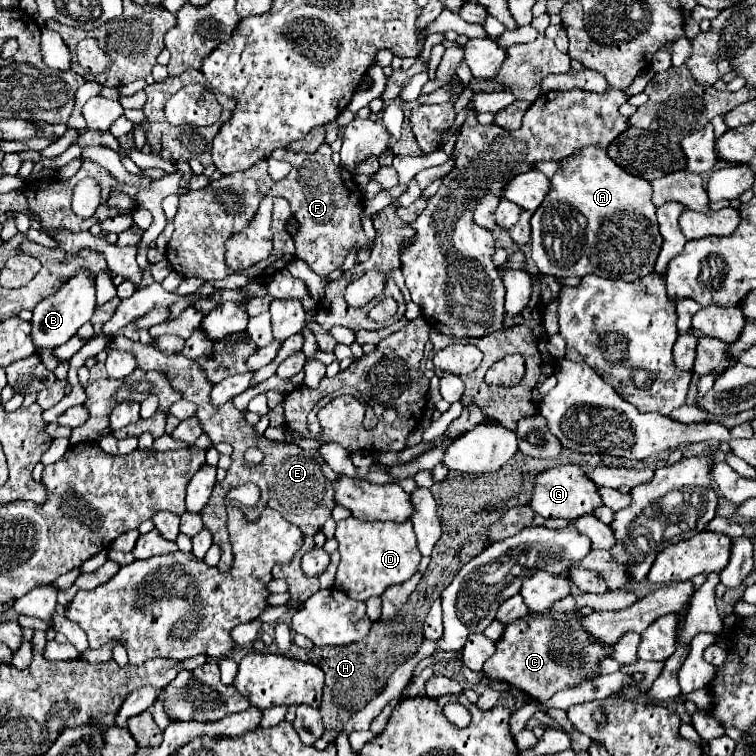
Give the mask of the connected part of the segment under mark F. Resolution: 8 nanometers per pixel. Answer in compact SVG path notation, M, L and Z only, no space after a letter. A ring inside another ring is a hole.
M321 145L315 153L293 153L289 149L276 149L273 159L283 159L291 163L291 173L277 181L269 193L273 197L285 197L291 203L293 217L299 223L299 233L293 235L297 257L303 259L317 275L329 275L333 269L341 267L351 251L373 249L361 219L361 191L353 183L353 175L331 159L331 147Z

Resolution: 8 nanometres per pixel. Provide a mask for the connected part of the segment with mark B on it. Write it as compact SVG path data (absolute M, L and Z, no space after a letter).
M79 269L77 275L69 277L53 295L43 299L35 309L33 309L33 341L37 347L59 347L67 339L71 339L77 329L87 323L93 317L97 299L95 299L95 275L89 273L87 269Z

